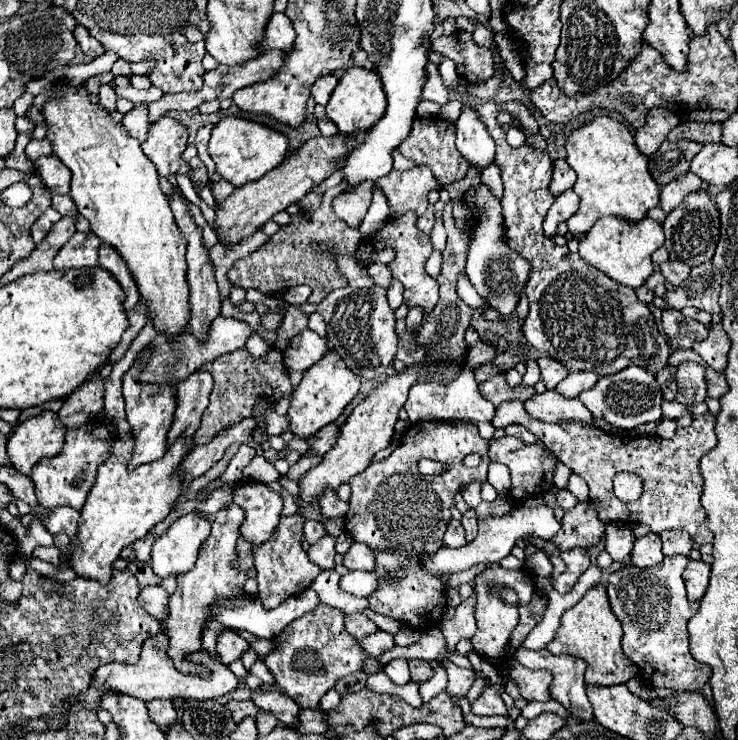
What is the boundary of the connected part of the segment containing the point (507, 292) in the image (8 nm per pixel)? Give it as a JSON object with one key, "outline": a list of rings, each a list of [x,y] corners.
{"outline":[[[479,184],[465,194],[465,200],[473,210],[473,214],[477,216],[477,222],[471,232],[473,240],[469,244],[469,256],[467,256],[467,276],[475,286],[475,290],[487,300],[487,304],[495,308],[501,316],[507,316],[513,312],[513,308],[519,302],[519,294],[525,286],[531,266],[527,260],[523,260],[519,254],[513,254],[513,250],[501,242],[505,228],[503,228],[499,198],[495,198],[487,186]]]}

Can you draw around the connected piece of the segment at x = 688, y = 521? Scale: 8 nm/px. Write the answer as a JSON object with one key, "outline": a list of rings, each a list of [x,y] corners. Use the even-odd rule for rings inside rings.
{"outline":[[[503,402],[497,406],[493,416],[495,428],[505,428],[509,424],[523,424],[537,438],[557,454],[561,462],[565,462],[577,476],[581,476],[589,486],[589,500],[597,510],[601,522],[625,522],[625,524],[645,524],[651,532],[659,534],[663,530],[681,528],[687,530],[697,544],[713,542],[713,532],[707,528],[707,512],[701,508],[701,486],[703,478],[699,474],[701,456],[717,444],[713,426],[715,416],[701,414],[693,416],[693,422],[687,428],[677,428],[671,440],[663,440],[659,436],[615,436],[603,430],[589,430],[577,422],[539,422],[531,420],[523,408],[523,402]],[[617,472],[633,472],[643,478],[643,494],[637,502],[621,502],[617,496],[611,496],[613,476]]]}

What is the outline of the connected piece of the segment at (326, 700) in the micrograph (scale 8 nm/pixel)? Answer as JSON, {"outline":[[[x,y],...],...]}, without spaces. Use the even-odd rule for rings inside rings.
{"outline":[[[333,688],[333,690],[329,690],[329,692],[321,698],[319,708],[323,708],[323,710],[333,710],[333,708],[337,708],[339,702],[341,702],[341,696],[339,696],[339,692]]]}

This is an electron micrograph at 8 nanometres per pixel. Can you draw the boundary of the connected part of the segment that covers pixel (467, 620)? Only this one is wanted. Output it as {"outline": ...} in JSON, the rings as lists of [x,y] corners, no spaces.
{"outline":[[[475,592],[457,606],[455,618],[451,618],[451,620],[443,618],[443,620],[441,620],[439,628],[441,628],[441,632],[445,634],[449,648],[455,648],[455,644],[457,644],[461,638],[471,638],[471,636],[473,636],[473,632],[475,632],[475,628],[477,628],[475,616],[473,616],[473,608],[475,608]]]}

